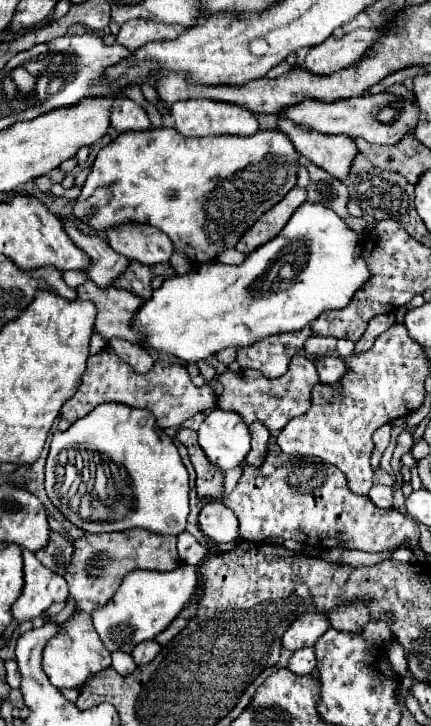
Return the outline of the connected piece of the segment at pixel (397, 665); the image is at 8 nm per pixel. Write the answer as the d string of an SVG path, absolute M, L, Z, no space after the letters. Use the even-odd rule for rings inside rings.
M391 643L387 655L389 655L389 665L395 671L395 675L399 679L405 679L405 675L407 675L407 659L405 659L403 647L399 643Z

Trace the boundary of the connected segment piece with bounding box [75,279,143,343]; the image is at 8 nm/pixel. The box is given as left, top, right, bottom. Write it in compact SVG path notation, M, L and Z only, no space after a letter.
M87 279L75 291L77 291L77 299L81 299L81 301L89 299L95 303L95 307L97 307L95 331L107 343L113 337L137 343L139 335L135 331L131 331L129 323L131 323L133 315L137 313L137 307L143 303L139 297L131 295L129 291L117 289L117 287L109 287L109 289L101 291L99 287L95 287L95 283L91 283L91 279Z

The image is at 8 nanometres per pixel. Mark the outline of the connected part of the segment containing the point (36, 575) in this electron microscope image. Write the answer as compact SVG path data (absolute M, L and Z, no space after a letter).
M23 549L23 563L25 563L23 593L11 607L13 619L19 623L41 617L41 613L47 611L53 603L65 603L69 597L67 581L61 575L55 575L51 569L43 567L43 563L35 557L35 553Z

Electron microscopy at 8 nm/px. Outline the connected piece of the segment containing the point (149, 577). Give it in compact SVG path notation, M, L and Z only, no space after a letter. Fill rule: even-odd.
M181 565L175 571L161 573L161 571L131 571L107 607L95 611L93 627L99 633L103 645L109 651L123 651L131 653L141 641L155 639L161 631L165 631L173 619L183 611L195 597L199 589L199 573L191 565Z

